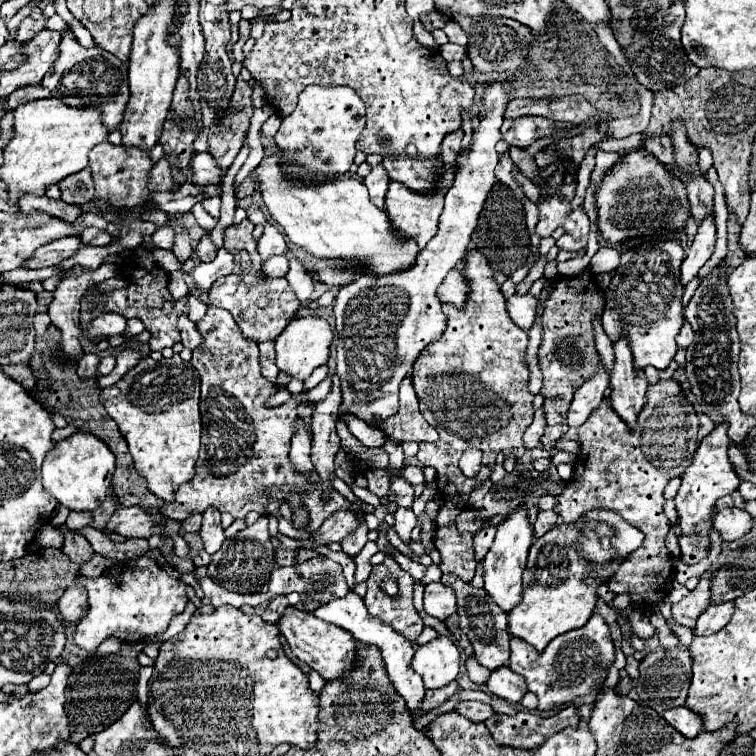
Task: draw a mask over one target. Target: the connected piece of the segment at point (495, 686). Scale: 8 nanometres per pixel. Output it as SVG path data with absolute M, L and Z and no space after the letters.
M501 667L497 671L491 671L491 677L487 681L487 689L509 701L509 703L519 703L523 699L523 695L529 691L525 685L525 679L517 673L513 673L509 667Z

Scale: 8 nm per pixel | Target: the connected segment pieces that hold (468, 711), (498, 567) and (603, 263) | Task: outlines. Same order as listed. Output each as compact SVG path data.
M459 701L459 703L455 705L455 711L457 711L459 715L467 717L469 721L477 721L477 723L483 723L483 721L487 721L491 715L495 715L495 711L493 711L489 705L481 703L481 701Z
M521 505L519 509L515 509L499 527L497 527L497 535L495 541L483 561L483 579L485 585L483 589L489 593L489 597L505 611L509 613L509 609L513 609L515 605L519 605L521 601L521 575L527 563L527 553L529 547L533 543L533 527L527 521L527 509L525 505Z
M599 247L599 251L591 257L589 269L593 269L593 273L611 273L615 271L615 267L619 265L619 251L615 251L613 247Z

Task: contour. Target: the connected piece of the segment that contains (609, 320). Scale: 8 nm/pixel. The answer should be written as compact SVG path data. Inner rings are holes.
M661 241L653 249L637 247L621 253L621 265L617 267L611 285L605 293L605 311L601 317L603 329L607 337L617 341L617 337L625 337L629 341L631 353L633 353L633 367L637 371L643 371L647 365L655 367L657 371L667 369L669 363L673 361L677 353L677 333L683 325L683 307L681 307L681 297L683 297L683 285L679 281L681 277L681 261L683 261L683 249L679 241Z

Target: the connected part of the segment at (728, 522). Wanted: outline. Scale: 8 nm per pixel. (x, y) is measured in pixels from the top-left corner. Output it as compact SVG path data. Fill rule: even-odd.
M737 507L721 509L721 511L715 515L713 527L715 527L715 531L719 531L719 535L723 537L723 541L737 541L737 539L741 539L745 533L751 531L751 527L753 527L753 517L751 517L747 511L737 509Z

